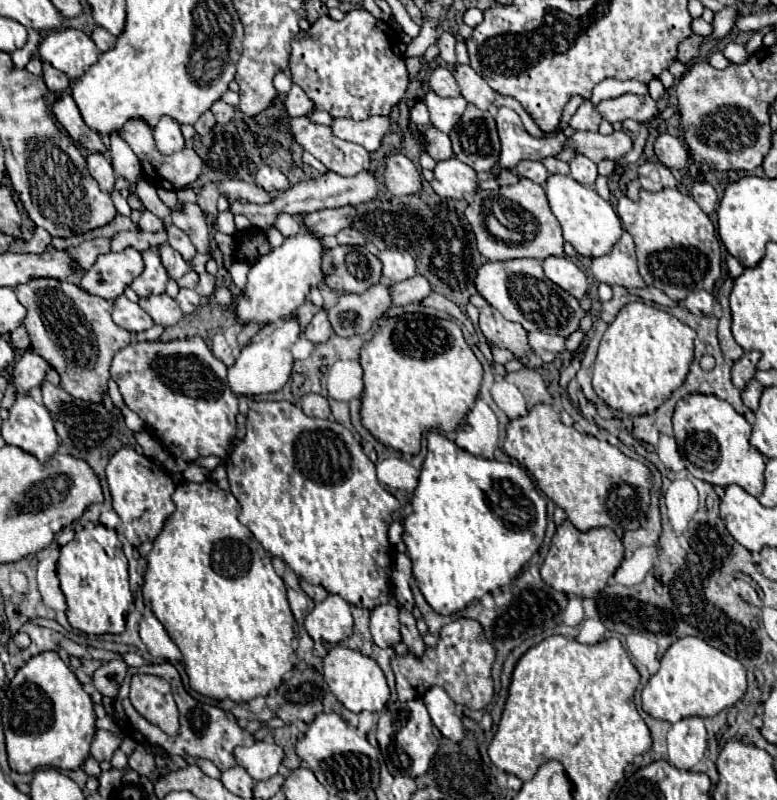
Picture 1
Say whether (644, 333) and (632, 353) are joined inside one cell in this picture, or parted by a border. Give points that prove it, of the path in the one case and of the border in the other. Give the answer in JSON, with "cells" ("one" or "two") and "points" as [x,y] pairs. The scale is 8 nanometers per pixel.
{"cells":"one","points":[[628,349]]}

